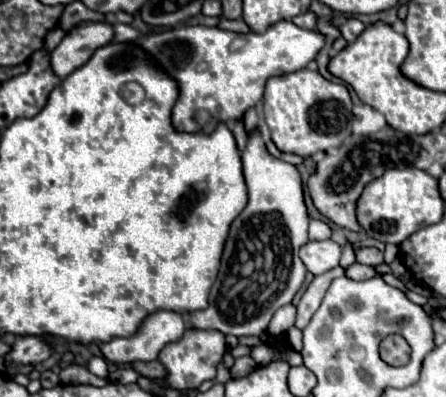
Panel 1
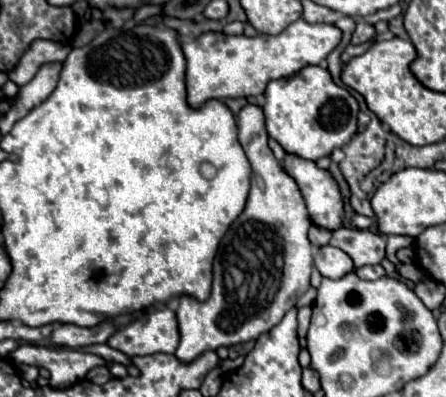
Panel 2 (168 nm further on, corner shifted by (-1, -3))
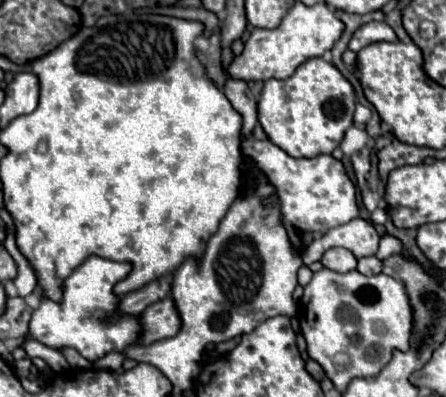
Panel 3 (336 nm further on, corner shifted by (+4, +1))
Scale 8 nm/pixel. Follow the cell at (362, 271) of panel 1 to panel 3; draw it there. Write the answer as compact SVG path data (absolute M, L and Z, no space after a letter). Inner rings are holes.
M364 257L358 259L358 267L356 271L360 271L362 275L376 275L382 269L382 261L378 257Z

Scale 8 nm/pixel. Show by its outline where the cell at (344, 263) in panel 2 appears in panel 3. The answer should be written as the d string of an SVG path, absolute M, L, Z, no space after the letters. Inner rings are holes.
M336 247L336 249L328 249L324 255L322 255L322 261L320 261L326 269L332 269L336 273L348 273L352 269L356 269L356 257L348 251L348 249L342 249L342 247Z

